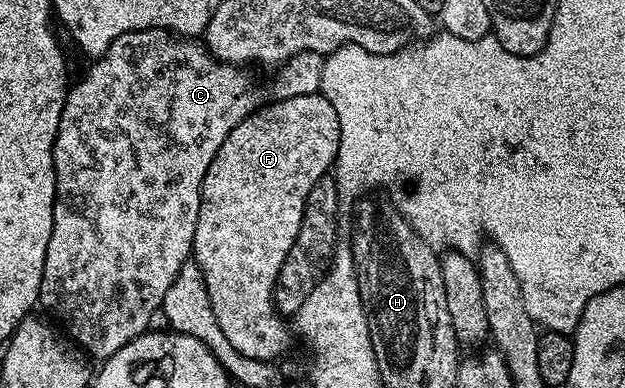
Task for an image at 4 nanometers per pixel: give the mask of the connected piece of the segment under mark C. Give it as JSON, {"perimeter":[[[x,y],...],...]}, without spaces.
{"perimeter":[[[150,28],[140,32],[121,34],[105,50],[105,54],[94,61],[95,64],[79,81],[67,89],[65,106],[61,110],[61,122],[57,126],[53,146],[53,166],[55,167],[55,201],[53,202],[53,234],[49,234],[49,246],[45,250],[45,266],[41,278],[39,304],[47,307],[63,323],[62,331],[88,357],[96,356],[99,362],[108,360],[121,346],[133,342],[133,338],[148,331],[149,317],[153,310],[162,308],[165,293],[173,286],[173,278],[183,264],[192,259],[195,247],[197,218],[203,201],[203,184],[207,171],[221,150],[221,142],[235,129],[246,116],[260,107],[261,99],[255,93],[251,80],[242,67],[225,64],[215,59],[202,43],[184,38],[165,28]]]}

